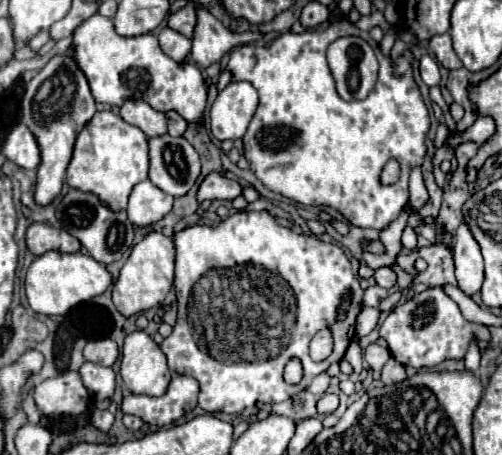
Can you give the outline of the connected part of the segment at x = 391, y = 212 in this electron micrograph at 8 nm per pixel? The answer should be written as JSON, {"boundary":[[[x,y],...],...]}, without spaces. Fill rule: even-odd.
{"boundary":[[[338,20],[332,22],[328,28],[306,30],[302,34],[282,34],[270,48],[246,44],[232,50],[228,70],[234,74],[234,80],[250,82],[260,94],[260,104],[242,138],[244,157],[248,160],[250,170],[266,188],[290,200],[306,206],[330,206],[338,210],[352,226],[376,230],[386,228],[406,208],[410,200],[408,174],[414,166],[422,164],[426,156],[426,134],[430,130],[430,116],[412,76],[412,60],[414,54],[402,54],[398,58],[384,56],[378,42],[374,42],[370,34],[352,26],[348,20]],[[340,36],[364,38],[378,56],[380,76],[376,86],[364,100],[346,102],[336,92],[332,74],[326,64],[326,48]],[[390,158],[398,160],[400,178],[394,184],[382,184],[380,172]]]}

